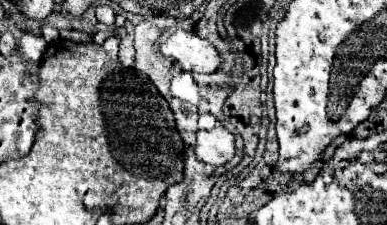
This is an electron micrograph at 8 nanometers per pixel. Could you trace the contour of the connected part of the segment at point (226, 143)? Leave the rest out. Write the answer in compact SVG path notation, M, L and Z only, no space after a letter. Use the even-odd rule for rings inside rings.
M215 127L211 131L197 131L195 155L199 161L215 167L231 161L231 157L235 155L233 133L229 133L225 127Z

